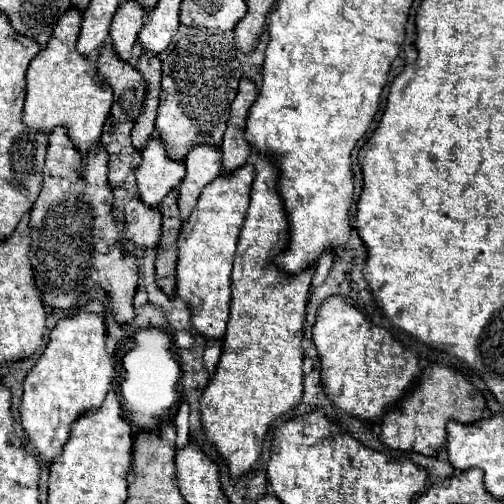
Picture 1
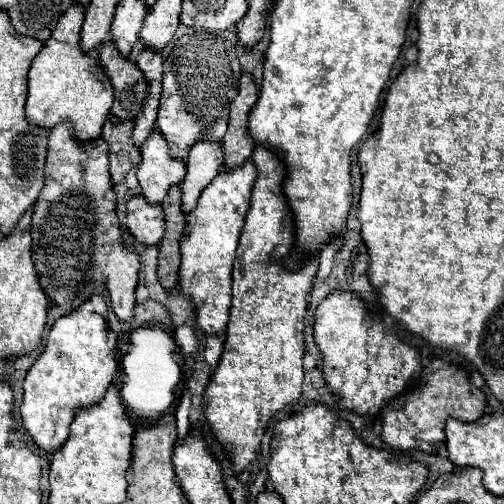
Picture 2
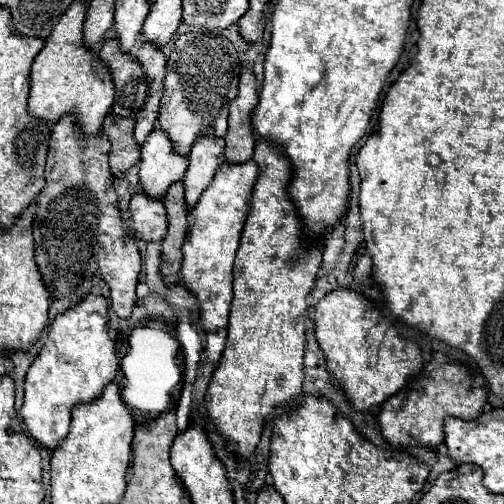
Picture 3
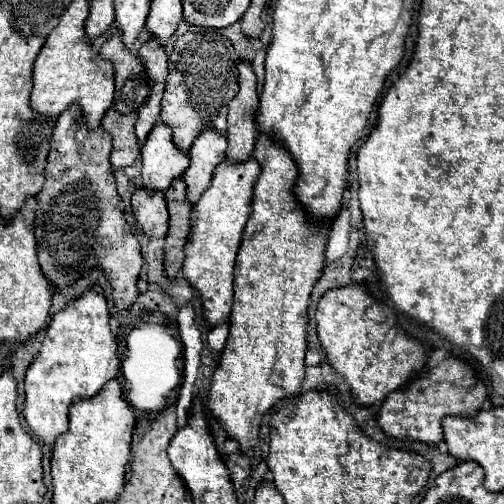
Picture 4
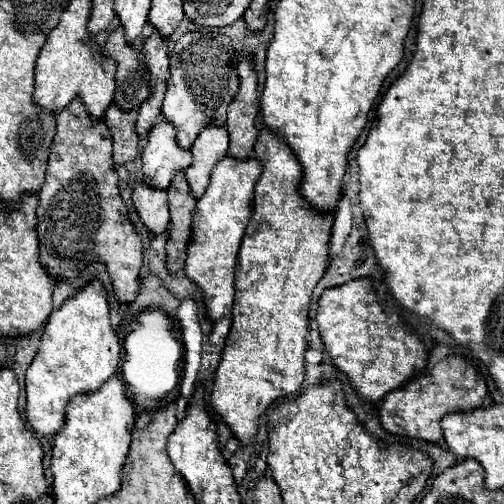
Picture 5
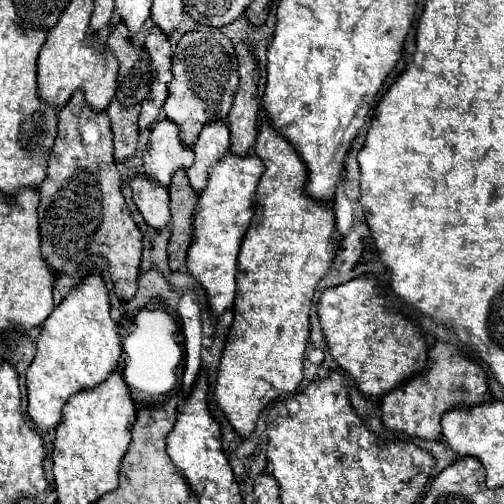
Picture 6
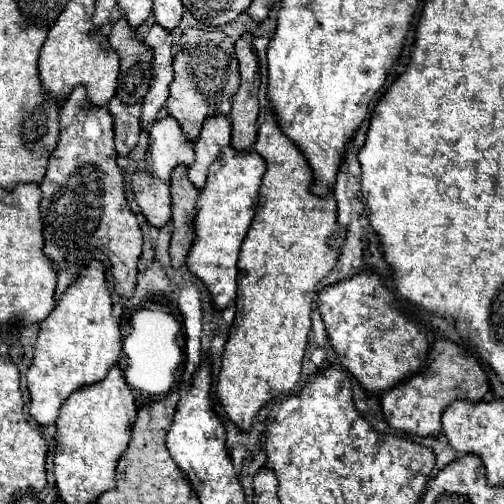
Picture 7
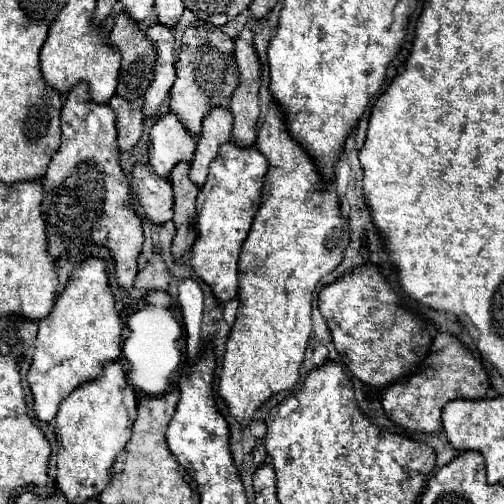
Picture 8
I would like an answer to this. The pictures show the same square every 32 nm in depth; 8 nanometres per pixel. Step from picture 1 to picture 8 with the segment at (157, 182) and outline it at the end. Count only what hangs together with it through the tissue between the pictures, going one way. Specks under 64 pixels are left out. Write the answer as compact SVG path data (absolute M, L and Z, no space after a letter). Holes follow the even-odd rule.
M174 112L160 114L150 128L148 164L158 176L170 176L180 160L192 160L198 136L192 136Z

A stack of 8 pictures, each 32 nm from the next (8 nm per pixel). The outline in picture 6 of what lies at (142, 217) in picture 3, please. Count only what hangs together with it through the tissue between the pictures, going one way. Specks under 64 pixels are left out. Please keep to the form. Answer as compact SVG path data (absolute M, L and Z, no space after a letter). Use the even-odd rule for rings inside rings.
M134 176L130 180L130 188L134 192L134 202L142 212L146 224L150 224L156 230L162 230L170 222L168 188L156 184L156 180L148 176Z

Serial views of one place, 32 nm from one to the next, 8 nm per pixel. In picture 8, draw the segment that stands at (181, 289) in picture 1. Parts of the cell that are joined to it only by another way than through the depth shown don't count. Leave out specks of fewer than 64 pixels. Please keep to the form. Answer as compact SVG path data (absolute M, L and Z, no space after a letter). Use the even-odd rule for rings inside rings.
M228 142L212 160L208 180L198 194L198 238L190 264L220 302L232 300L238 292L238 256L256 216L266 172L268 160L254 146L236 148L236 144Z

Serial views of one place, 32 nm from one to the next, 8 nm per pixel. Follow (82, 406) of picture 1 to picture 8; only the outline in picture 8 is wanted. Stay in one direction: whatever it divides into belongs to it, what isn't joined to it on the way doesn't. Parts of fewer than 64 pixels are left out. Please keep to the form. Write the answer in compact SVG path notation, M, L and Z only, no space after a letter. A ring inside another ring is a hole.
M86 258L72 270L52 312L42 318L38 326L34 358L28 370L36 418L52 422L60 402L82 382L100 376L102 366L118 360L120 354L122 320L114 306L114 294L108 282L108 264L102 258Z

